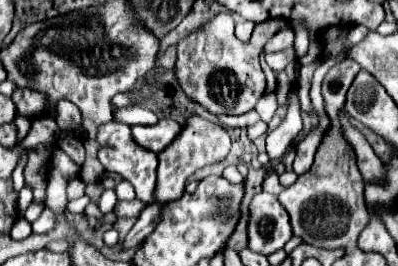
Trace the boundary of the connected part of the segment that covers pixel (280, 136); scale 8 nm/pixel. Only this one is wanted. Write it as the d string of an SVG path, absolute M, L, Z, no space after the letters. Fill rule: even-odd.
M293 89L291 91L291 107L289 107L287 117L275 131L271 131L267 135L267 155L269 155L271 163L285 155L289 141L299 133L299 117L301 117L301 109L299 109L299 101L297 101L297 89Z

